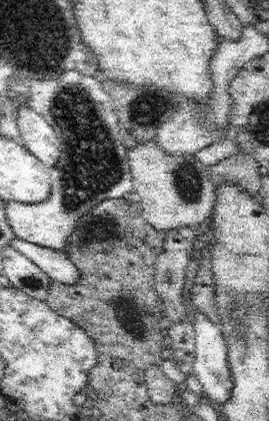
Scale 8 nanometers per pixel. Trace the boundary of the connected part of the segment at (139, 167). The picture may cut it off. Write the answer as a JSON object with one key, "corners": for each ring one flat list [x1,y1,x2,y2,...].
{"corners":[[154,137,150,141,139,141,127,149,127,160,135,185,134,190,141,197,143,216,153,228,168,233,171,229,182,226,199,226,210,220,216,201,216,185,212,182,208,167,204,166,194,154,169,154,159,144,158,137]]}

